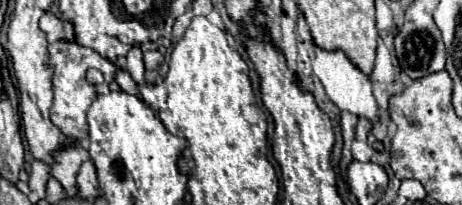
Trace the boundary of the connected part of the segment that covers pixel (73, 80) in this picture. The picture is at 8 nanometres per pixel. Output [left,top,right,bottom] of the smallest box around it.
[48,41,118,145]

